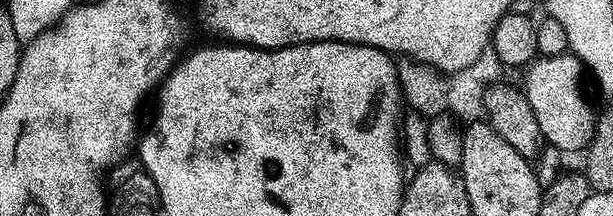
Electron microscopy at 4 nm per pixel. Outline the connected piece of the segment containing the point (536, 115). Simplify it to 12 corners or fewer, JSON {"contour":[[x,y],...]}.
{"contour":[[537,59],[522,83],[540,135],[561,153],[587,149],[597,113],[586,69]]}

